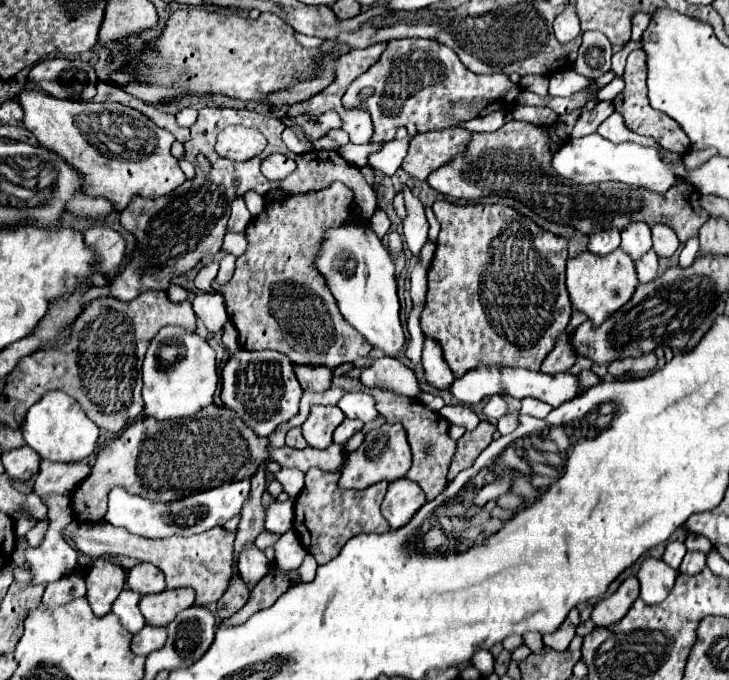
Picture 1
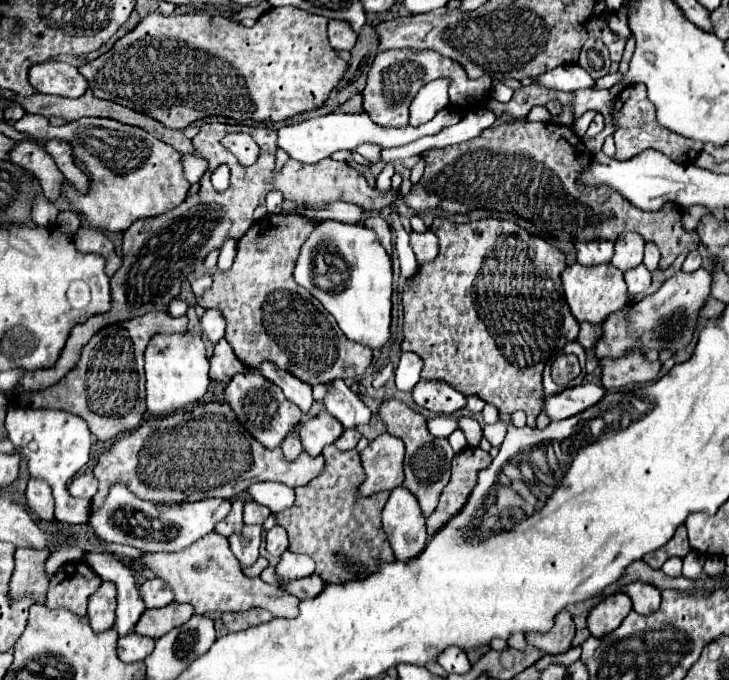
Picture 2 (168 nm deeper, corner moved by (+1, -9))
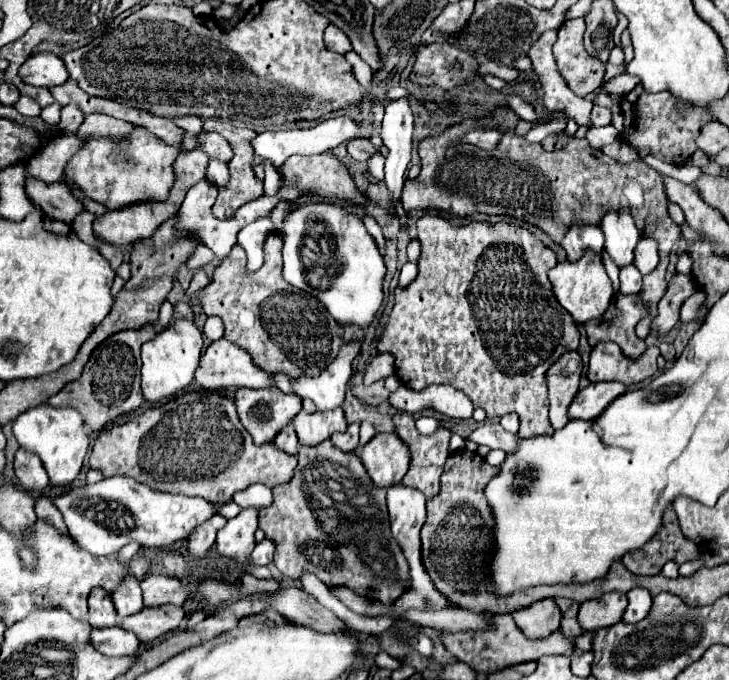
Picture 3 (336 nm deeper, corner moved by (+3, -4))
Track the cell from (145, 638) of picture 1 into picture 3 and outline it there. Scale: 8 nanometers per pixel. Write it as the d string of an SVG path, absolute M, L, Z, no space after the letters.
M122 628L92 630L90 640L92 646L104 656L134 656L140 650L138 638Z

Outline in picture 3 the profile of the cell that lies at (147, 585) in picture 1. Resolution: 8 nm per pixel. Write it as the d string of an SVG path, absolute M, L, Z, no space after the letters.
M150 574L148 578L144 578L140 582L140 588L144 592L144 606L150 608L164 604L182 606L190 596L190 588L182 580L158 574Z

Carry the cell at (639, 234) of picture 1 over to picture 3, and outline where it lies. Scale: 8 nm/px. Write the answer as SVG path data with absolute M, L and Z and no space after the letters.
M628 208L606 212L600 228L606 236L606 252L612 256L616 266L632 264L634 260L634 246L640 240L638 228L628 212Z

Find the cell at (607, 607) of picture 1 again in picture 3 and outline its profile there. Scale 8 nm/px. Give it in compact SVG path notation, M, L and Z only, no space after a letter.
M610 592L600 596L598 600L582 602L578 610L578 624L582 626L582 630L592 632L618 624L622 620L626 604L626 594L622 592Z

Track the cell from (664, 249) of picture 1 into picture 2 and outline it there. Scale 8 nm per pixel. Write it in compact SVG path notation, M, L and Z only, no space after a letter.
M646 243L646 253L644 253L644 265L650 269L650 271L656 271L658 269L658 263L660 263L660 251L654 243Z

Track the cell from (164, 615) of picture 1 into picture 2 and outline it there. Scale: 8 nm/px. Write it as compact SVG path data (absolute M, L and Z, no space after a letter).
M170 603L166 607L160 609L146 609L138 621L138 625L134 627L134 631L138 635L146 635L150 639L158 639L164 633L168 633L170 629L174 629L176 625L186 623L190 617L194 615L192 605L186 603Z

